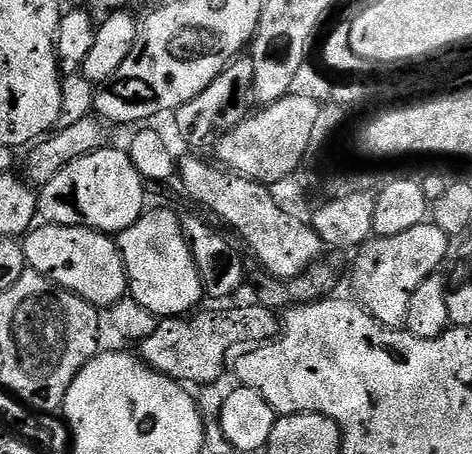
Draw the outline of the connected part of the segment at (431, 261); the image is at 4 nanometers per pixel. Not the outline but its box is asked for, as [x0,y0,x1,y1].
[352,223,450,326]

